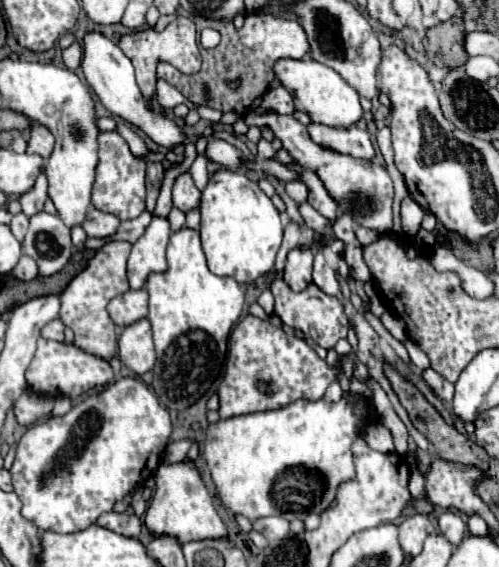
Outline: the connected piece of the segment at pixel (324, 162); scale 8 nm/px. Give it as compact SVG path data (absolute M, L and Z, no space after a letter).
M246 114L244 116L248 126L270 126L276 138L282 140L282 148L306 170L314 170L318 178L324 182L324 188L328 194L338 202L338 214L350 214L352 220L360 226L366 226L376 232L390 232L392 228L392 180L386 172L386 168L374 160L358 160L340 152L332 152L322 148L320 144L312 142L308 136L308 130L304 124L300 124L292 116L280 116L280 114Z

